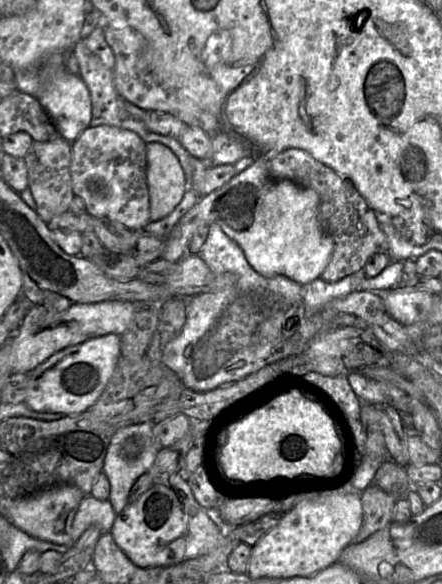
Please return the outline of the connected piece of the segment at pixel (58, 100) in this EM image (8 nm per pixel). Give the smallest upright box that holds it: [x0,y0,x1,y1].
[36,69,91,144]

